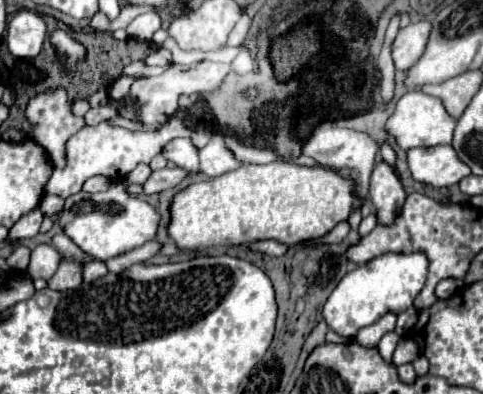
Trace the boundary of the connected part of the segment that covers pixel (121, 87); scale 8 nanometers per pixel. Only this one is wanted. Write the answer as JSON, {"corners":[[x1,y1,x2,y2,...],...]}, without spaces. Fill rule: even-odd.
{"corners":[[122,75,114,82,108,92,108,102,107,105,110,106,114,101,123,100,129,91,129,87,135,81,135,77,129,77,127,75]]}

